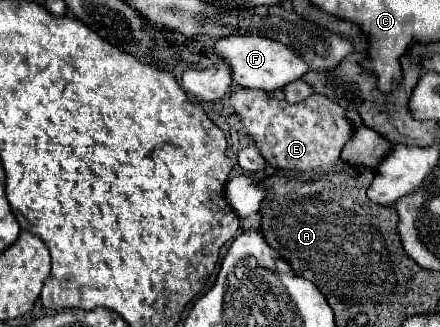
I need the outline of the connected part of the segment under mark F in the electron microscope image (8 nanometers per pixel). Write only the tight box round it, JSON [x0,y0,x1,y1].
[208,36,308,92]

